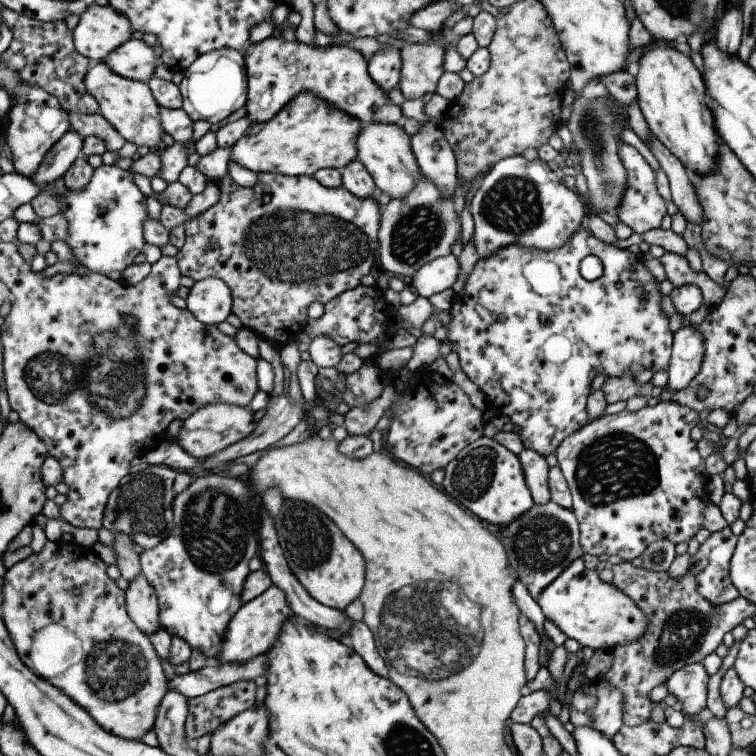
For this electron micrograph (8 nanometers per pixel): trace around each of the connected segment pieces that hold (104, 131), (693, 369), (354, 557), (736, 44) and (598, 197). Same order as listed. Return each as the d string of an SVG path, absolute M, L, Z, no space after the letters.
M68 112L69 130L74 131L83 139L97 136L101 138L106 145L107 150L116 152L120 150L126 139L120 136L120 133L99 113L82 114L82 112Z
M690 324L675 332L666 386L675 391L686 388L698 374L704 353L704 337L696 327Z
M297 500L283 502L273 519L280 548L290 570L312 598L331 609L344 611L359 597L365 583L362 554L344 538L340 528L314 506Z
M741 7L728 9L719 23L715 24L713 31L716 32L717 45L724 52L737 55L743 35L743 12Z
M592 77L584 87L582 96L572 106L572 114L567 127L573 136L571 148L580 156L580 166L577 167L586 177L592 204L588 207L592 213L607 212L613 214L617 206L622 203L621 198L627 188L627 172L620 158L620 146L623 142L614 136L614 121L617 116L610 109L612 100L607 86L601 77Z

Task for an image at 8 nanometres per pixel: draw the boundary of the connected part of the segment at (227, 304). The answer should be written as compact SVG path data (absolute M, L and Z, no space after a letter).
M216 277L195 281L185 301L194 318L207 325L220 324L232 313L231 290L224 280Z

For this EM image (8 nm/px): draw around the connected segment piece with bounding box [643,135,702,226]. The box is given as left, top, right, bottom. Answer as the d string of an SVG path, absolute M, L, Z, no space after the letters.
M654 135L643 141L658 160L660 167L668 176L672 201L685 219L701 226L702 207L696 198L691 174L686 170L682 161L666 148L659 138Z

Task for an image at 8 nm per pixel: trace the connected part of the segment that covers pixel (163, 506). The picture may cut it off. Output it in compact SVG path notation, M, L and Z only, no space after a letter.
M148 462L131 466L128 474L108 497L102 524L112 526L114 531L126 533L139 550L157 547L174 528L173 484L178 473L169 466Z

